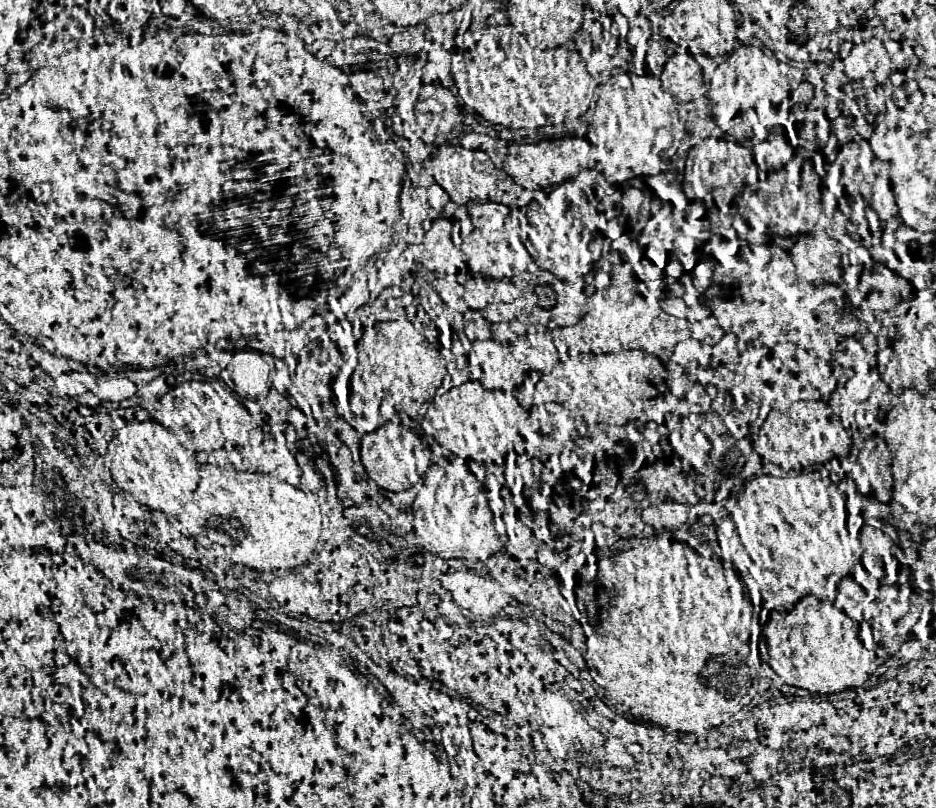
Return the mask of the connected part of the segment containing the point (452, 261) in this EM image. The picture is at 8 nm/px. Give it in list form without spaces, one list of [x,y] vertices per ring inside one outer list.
[[[436,218],[422,242],[422,264],[436,274],[456,274],[464,268],[464,254],[452,240],[452,226],[446,218]]]

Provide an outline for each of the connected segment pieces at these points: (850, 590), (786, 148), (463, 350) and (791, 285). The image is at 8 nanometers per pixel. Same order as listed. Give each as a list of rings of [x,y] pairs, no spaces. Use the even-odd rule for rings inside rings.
[[[852,578],[840,582],[834,608],[848,614],[852,620],[859,623],[869,621],[879,614],[875,599],[864,592],[864,588]]]
[[[772,136],[768,140],[760,140],[754,146],[754,162],[764,172],[774,172],[774,170],[784,168],[788,164],[788,160],[792,158],[792,154],[794,154],[792,144],[782,136]]]
[[[454,332],[454,334],[452,334],[452,346],[450,346],[450,350],[452,350],[454,354],[462,354],[462,356],[468,354],[470,342],[466,340],[466,336],[464,336],[462,332]]]
[[[712,236],[698,252],[692,278],[724,332],[734,332],[740,340],[766,348],[786,340],[832,362],[838,342],[836,326],[842,304],[846,304],[846,294],[836,284],[812,286],[802,282],[794,272],[790,256],[776,244],[754,246],[740,238],[726,240]]]

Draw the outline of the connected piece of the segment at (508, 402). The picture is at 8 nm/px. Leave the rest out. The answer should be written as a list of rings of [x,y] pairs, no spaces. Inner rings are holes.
[[[466,380],[464,384],[434,396],[428,402],[421,427],[424,434],[432,436],[442,448],[458,458],[494,466],[502,466],[506,454],[526,440],[524,432],[528,434],[526,412],[518,400],[510,392],[484,390],[478,380]]]

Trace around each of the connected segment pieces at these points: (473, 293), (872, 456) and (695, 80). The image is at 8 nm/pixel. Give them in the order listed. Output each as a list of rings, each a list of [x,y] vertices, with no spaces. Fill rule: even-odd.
[[[468,278],[464,284],[464,304],[470,310],[482,310],[490,302],[512,302],[518,290],[508,280]]]
[[[870,436],[864,440],[856,466],[860,466],[860,472],[852,472],[852,480],[858,490],[880,502],[888,502],[892,492],[892,474],[882,436]]]
[[[678,52],[674,54],[664,72],[660,74],[660,80],[666,88],[666,92],[676,100],[688,100],[694,94],[698,94],[702,90],[704,78],[702,78],[702,70],[696,64],[696,60],[692,58],[692,54],[688,52]]]

